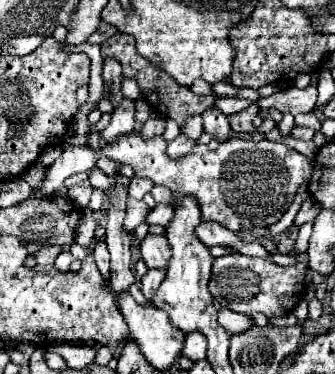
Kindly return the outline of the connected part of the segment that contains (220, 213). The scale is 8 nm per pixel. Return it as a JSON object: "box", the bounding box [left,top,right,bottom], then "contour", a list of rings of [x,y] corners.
{"box":[34,132,314,232],"contour":[[[132,132],[132,134],[120,136],[112,144],[104,144],[100,152],[92,150],[90,146],[66,146],[62,150],[60,158],[48,168],[42,188],[38,188],[34,192],[36,194],[44,194],[44,196],[52,196],[64,184],[64,180],[68,176],[92,170],[96,166],[96,160],[100,156],[106,156],[106,158],[114,160],[116,164],[128,164],[128,166],[132,166],[134,174],[140,176],[140,178],[148,178],[154,184],[168,186],[172,190],[172,194],[174,194],[174,202],[178,198],[182,198],[184,194],[192,194],[200,202],[200,210],[202,210],[202,218],[204,220],[214,220],[214,222],[222,224],[224,228],[228,228],[232,232],[238,232],[238,230],[248,230],[248,228],[254,228],[254,226],[272,226],[272,224],[276,224],[284,216],[284,212],[290,208],[290,204],[292,204],[298,188],[302,184],[308,184],[310,178],[312,178],[312,172],[314,172],[314,160],[312,158],[296,152],[294,148],[290,148],[288,144],[284,144],[280,140],[270,142],[270,140],[240,140],[240,138],[230,138],[228,142],[218,144],[218,148],[214,148],[214,150],[210,150],[206,144],[196,144],[186,156],[182,156],[178,160],[172,160],[166,154],[164,144],[166,144],[166,140],[162,136],[144,140],[144,138],[140,138],[138,134]]]}

